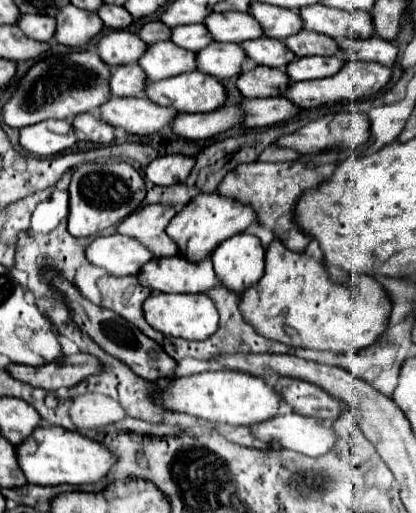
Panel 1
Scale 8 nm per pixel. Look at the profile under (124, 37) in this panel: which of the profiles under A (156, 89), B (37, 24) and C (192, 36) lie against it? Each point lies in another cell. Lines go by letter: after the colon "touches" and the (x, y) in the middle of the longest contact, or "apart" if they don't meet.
A: apart
B: apart
C: apart

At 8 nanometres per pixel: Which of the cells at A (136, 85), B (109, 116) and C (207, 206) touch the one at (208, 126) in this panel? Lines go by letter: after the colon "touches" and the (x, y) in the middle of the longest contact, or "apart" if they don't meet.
A: apart
B: touches (172, 118)
C: apart

